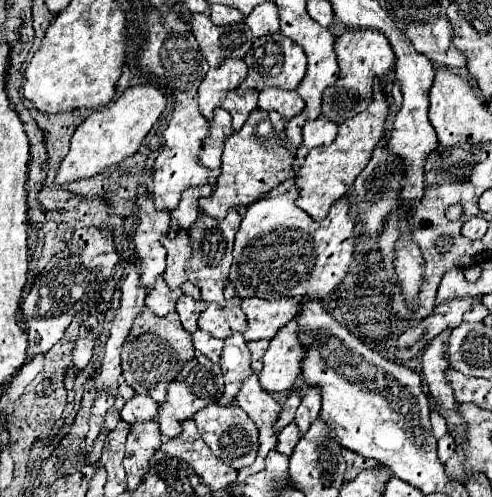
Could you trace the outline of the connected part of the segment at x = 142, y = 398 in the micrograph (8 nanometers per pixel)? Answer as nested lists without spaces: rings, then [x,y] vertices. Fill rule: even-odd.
[[[134,394],[122,408],[122,420],[128,424],[140,420],[154,420],[158,414],[158,404],[148,394]]]

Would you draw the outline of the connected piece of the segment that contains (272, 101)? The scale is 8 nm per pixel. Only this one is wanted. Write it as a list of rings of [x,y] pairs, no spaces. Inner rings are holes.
[[[268,88],[260,92],[258,96],[258,108],[262,110],[276,110],[282,114],[282,118],[290,120],[304,108],[304,100],[298,96],[296,90],[284,90],[284,88]]]

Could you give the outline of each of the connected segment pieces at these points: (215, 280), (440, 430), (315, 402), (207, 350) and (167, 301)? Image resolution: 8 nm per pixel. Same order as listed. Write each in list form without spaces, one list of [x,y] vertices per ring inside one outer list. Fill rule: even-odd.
[[[236,208],[228,210],[228,216],[224,220],[212,220],[212,216],[204,216],[204,212],[198,216],[196,224],[192,226],[190,232],[190,244],[192,244],[192,256],[188,258],[188,280],[202,292],[202,300],[206,302],[218,302],[224,304],[224,284],[228,280],[228,270],[232,264],[232,244],[234,244],[234,234],[238,232],[240,226],[240,212]]]
[[[436,412],[430,414],[430,422],[432,422],[432,434],[436,436],[436,440],[440,440],[446,432],[448,432],[448,426],[446,426],[446,420],[442,416],[438,416]]]
[[[310,388],[302,396],[302,404],[298,406],[296,418],[294,418],[294,424],[298,424],[298,428],[300,428],[300,436],[304,436],[308,432],[308,428],[312,426],[312,422],[318,416],[318,412],[320,412],[320,390]]]
[[[196,330],[196,332],[192,334],[192,342],[194,342],[194,348],[196,348],[200,354],[208,356],[208,358],[214,360],[214,362],[220,360],[220,352],[222,352],[224,340],[218,340],[218,338],[210,336],[210,334],[204,332],[204,330]]]
[[[160,276],[160,280],[156,280],[152,292],[148,292],[148,296],[146,296],[146,306],[152,312],[156,312],[156,316],[166,316],[170,310],[174,310],[180,294],[182,294],[180,290],[170,290]]]

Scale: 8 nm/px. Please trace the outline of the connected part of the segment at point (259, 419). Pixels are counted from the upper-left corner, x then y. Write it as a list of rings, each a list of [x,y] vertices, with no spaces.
[[[252,372],[248,378],[242,380],[242,388],[236,396],[240,408],[252,418],[252,422],[258,426],[260,430],[260,450],[258,450],[258,458],[252,466],[242,468],[238,472],[240,480],[244,480],[248,474],[260,472],[264,468],[264,456],[276,448],[276,432],[272,430],[272,424],[276,422],[278,414],[280,414],[280,404],[260,388],[258,384],[258,374]]]

